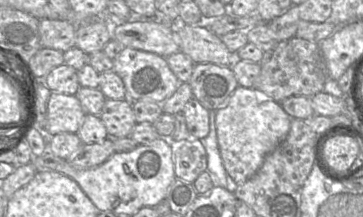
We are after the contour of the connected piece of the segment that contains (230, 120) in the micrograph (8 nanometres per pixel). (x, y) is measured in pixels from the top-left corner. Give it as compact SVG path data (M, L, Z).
M242 86L216 110L215 120L219 151L231 185L243 184L253 177L266 157L286 139L291 127L291 117L280 103Z

